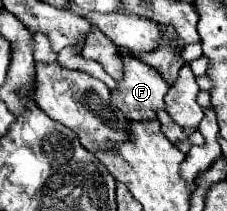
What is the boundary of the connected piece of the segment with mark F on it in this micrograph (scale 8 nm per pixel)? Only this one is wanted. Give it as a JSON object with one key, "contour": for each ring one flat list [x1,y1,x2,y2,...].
{"contour":[[123,55,125,75,111,93,113,103,131,121,151,121,157,111,165,111,165,95,169,91,161,73,129,55]]}

